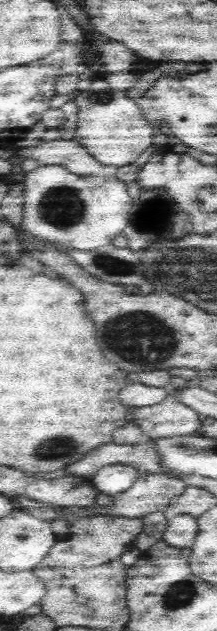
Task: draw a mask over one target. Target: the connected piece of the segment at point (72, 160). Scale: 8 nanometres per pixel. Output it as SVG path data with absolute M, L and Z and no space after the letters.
M75 139L40 141L32 148L18 149L21 160L36 159L39 165L60 165L75 175L102 174L103 177L116 177L118 167L101 165Z

